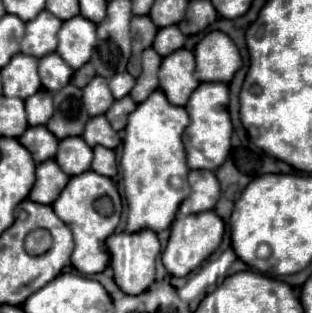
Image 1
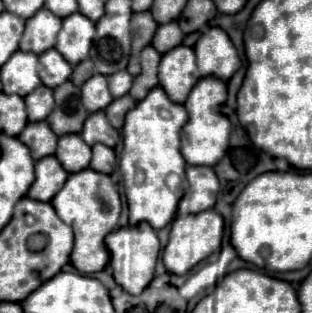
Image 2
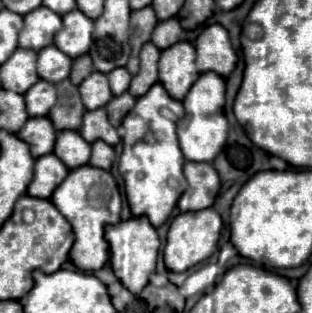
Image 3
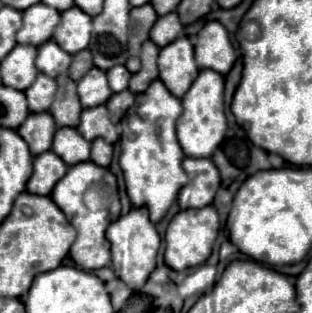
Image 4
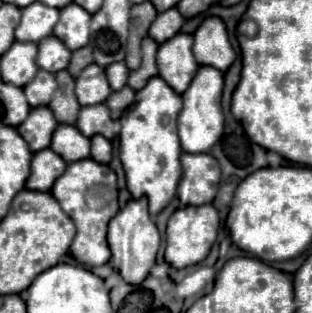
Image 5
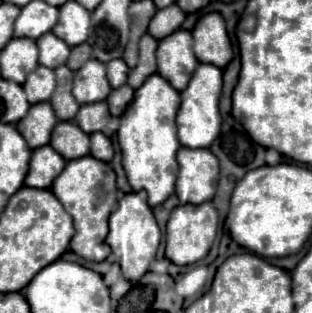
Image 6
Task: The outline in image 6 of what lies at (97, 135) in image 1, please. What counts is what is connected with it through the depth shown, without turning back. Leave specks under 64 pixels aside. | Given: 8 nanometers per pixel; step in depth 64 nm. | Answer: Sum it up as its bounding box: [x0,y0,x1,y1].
[74,102,110,134]

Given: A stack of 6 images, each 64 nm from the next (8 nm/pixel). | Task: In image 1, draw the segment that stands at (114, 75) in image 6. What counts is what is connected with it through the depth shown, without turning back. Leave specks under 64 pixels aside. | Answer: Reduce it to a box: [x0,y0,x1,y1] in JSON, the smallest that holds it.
[110,72,134,100]

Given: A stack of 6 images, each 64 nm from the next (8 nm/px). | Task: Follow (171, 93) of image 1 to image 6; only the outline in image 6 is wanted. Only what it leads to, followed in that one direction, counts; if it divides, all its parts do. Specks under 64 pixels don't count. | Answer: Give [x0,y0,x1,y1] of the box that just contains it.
[156,30,198,92]

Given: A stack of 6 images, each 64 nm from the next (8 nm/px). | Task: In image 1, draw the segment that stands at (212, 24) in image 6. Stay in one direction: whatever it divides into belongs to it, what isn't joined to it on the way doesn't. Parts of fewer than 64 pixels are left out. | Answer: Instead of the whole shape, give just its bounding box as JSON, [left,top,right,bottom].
[194,32,242,84]

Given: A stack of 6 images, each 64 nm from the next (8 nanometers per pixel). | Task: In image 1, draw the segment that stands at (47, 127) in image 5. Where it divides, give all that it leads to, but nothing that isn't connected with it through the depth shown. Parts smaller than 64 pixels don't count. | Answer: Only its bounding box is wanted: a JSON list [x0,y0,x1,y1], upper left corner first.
[18,126,58,164]

